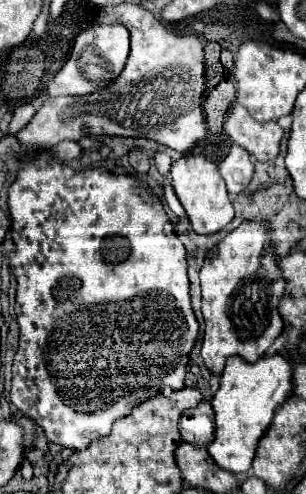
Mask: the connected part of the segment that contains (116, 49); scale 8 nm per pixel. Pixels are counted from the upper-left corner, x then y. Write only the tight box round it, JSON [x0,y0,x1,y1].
[49,25,129,97]

